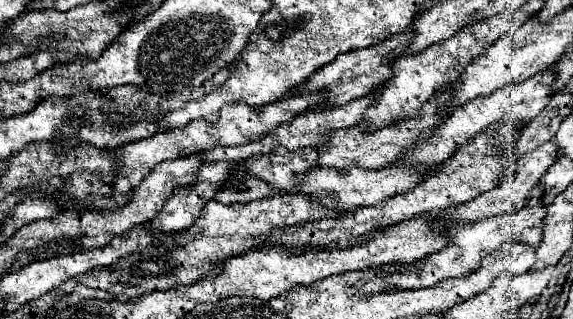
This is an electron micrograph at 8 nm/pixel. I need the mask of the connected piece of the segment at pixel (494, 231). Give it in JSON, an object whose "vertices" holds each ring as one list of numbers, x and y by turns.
{"vertices":[[538,185,538,193,530,199,530,203,514,213,502,213,502,215,494,215,488,217,486,221,476,221,474,225,456,225,452,227,448,233,450,243,438,251,428,255,422,261,416,261,416,271,414,273,394,273,394,275,386,275,386,283,390,289,420,289,420,287,432,287,442,279,448,277,462,277,474,269,480,267,482,257,498,251,504,243,510,241,522,241,522,243,530,243,532,247,536,247,542,241,542,229,544,229,544,217,546,217,546,207,542,203,544,197,544,187]]}

